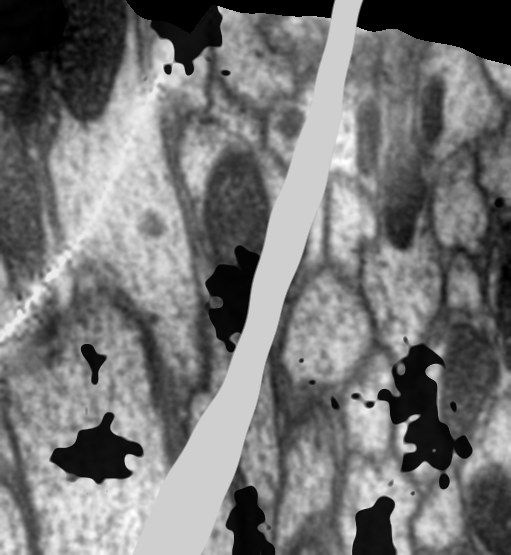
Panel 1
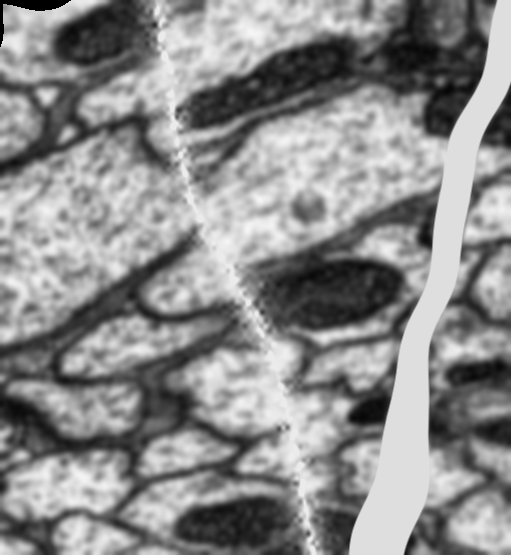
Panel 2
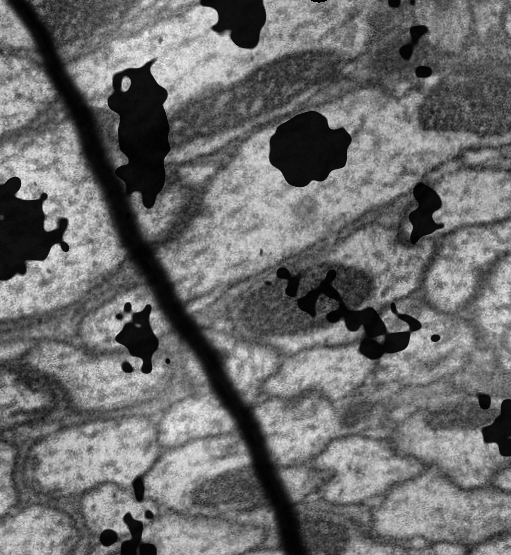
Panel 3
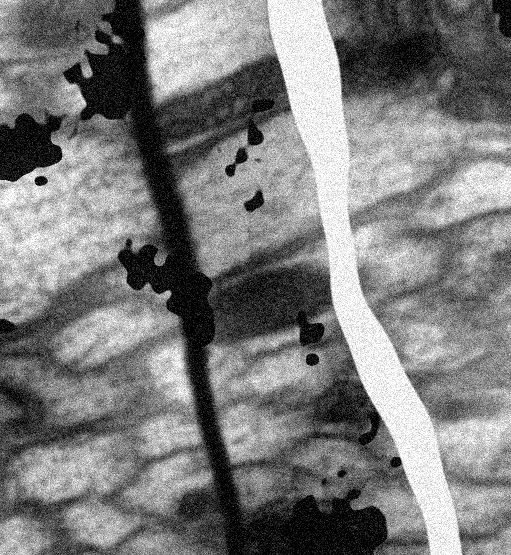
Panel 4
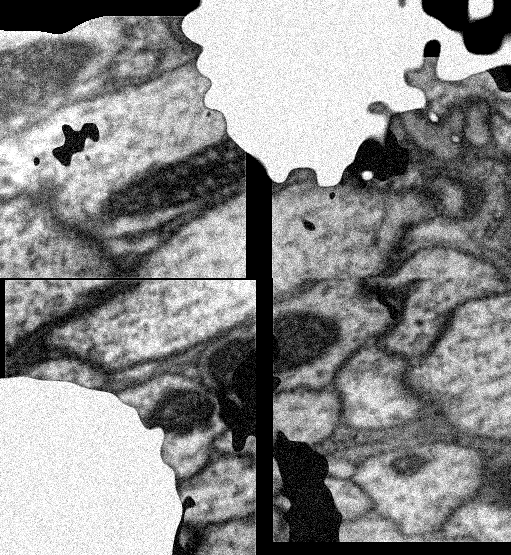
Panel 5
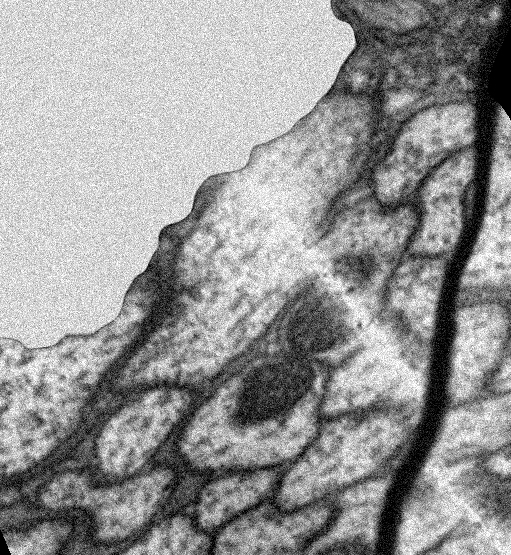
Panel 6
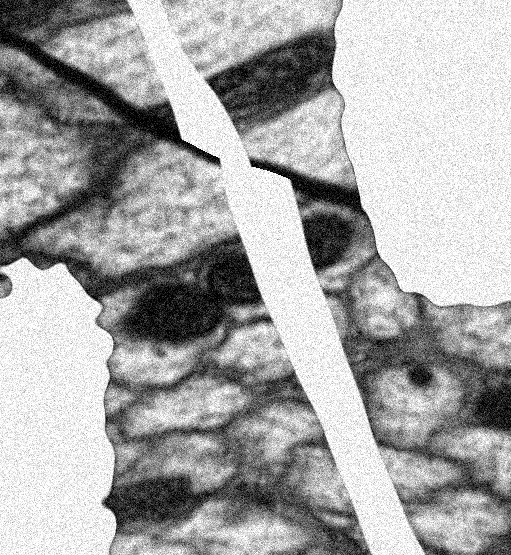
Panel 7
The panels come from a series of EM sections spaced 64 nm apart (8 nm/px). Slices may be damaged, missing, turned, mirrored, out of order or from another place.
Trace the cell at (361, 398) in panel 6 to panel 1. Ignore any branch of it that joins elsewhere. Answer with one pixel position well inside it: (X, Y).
(351, 218)

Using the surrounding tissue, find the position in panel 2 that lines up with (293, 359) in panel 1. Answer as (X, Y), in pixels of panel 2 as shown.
(223, 366)

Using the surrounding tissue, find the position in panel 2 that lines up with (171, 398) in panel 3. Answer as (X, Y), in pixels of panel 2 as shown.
(139, 435)

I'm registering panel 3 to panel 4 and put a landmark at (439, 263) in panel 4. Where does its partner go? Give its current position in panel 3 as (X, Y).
(410, 276)

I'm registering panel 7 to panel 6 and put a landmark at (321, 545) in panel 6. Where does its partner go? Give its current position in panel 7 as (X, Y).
(146, 478)

